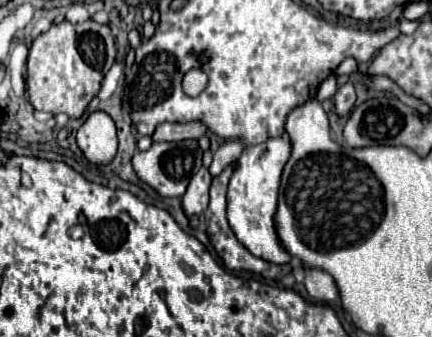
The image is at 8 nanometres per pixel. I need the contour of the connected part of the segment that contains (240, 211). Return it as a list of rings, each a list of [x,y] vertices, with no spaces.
[[[286,135],[268,139],[260,145],[246,147],[238,159],[238,167],[232,173],[230,185],[228,185],[228,223],[230,223],[236,239],[252,255],[256,255],[264,261],[276,263],[276,265],[292,261],[292,255],[288,255],[288,251],[282,247],[282,243],[276,235],[276,225],[274,225],[280,175],[284,171],[284,163],[288,163],[290,153],[292,153],[292,143]]]

